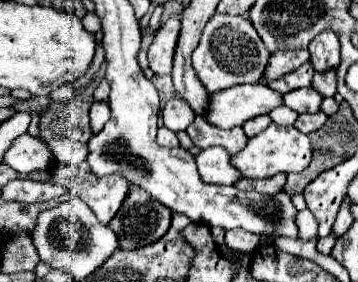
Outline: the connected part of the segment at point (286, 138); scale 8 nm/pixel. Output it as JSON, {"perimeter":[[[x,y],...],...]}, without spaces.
{"perimeter":[[[271,125],[269,129],[261,131],[259,135],[251,137],[247,147],[233,155],[233,165],[249,179],[265,179],[273,177],[277,173],[293,173],[293,171],[303,171],[313,159],[313,147],[311,141],[305,133],[297,131],[297,127],[281,127],[281,125]]]}

